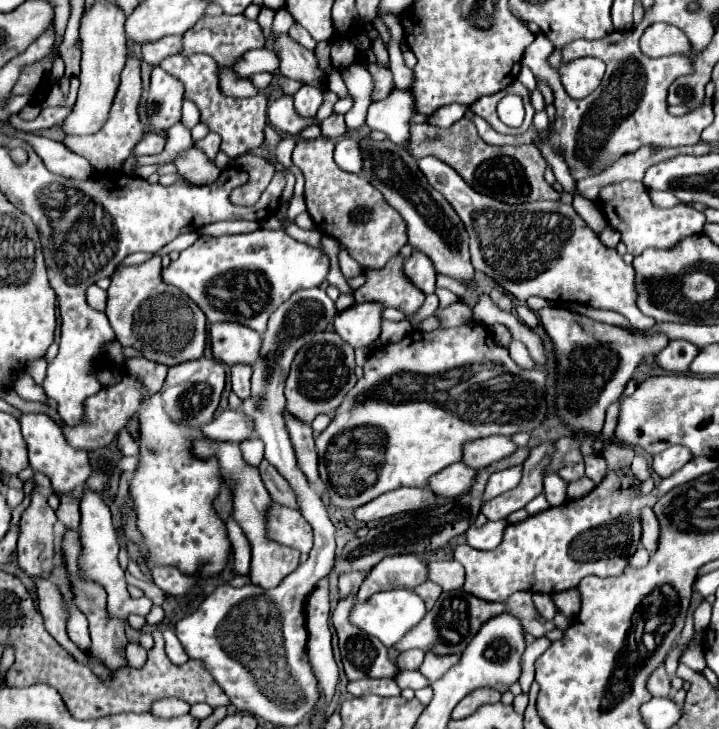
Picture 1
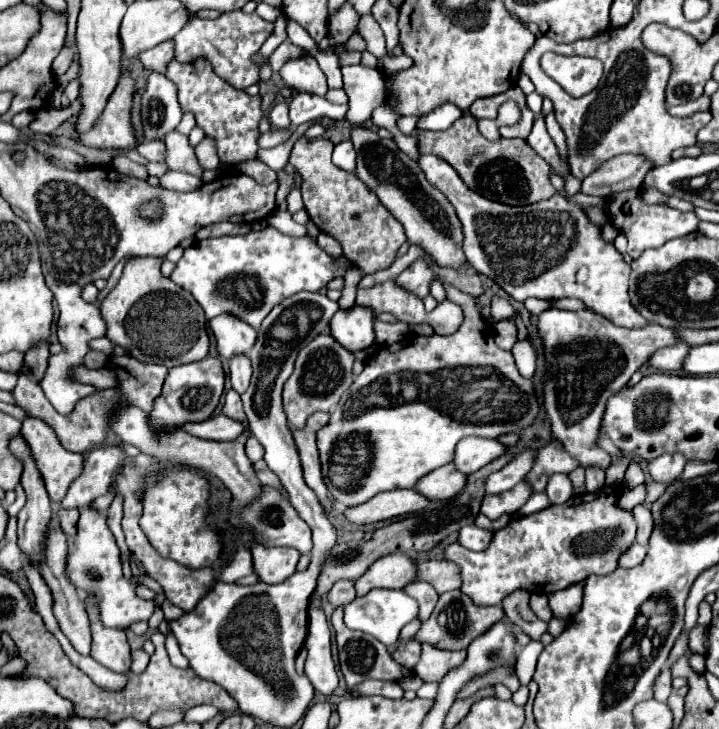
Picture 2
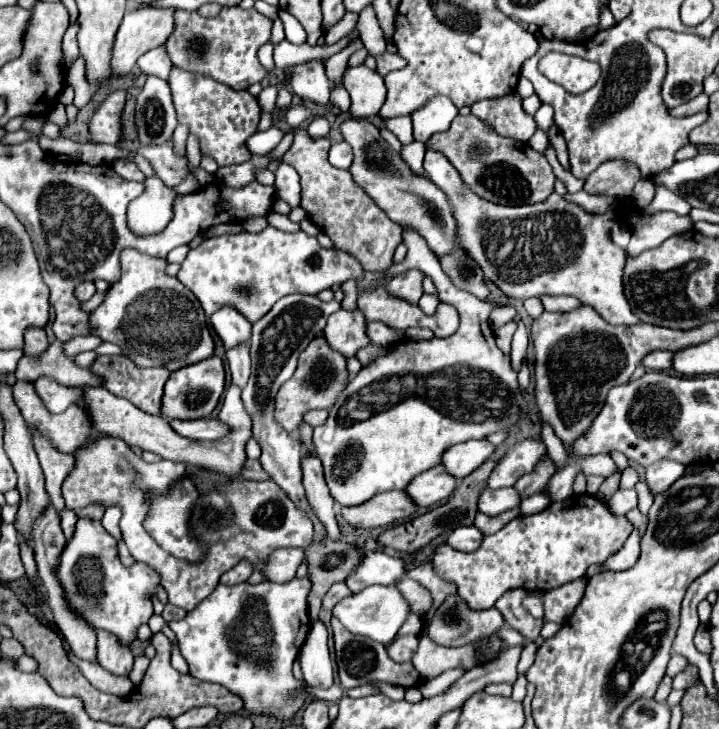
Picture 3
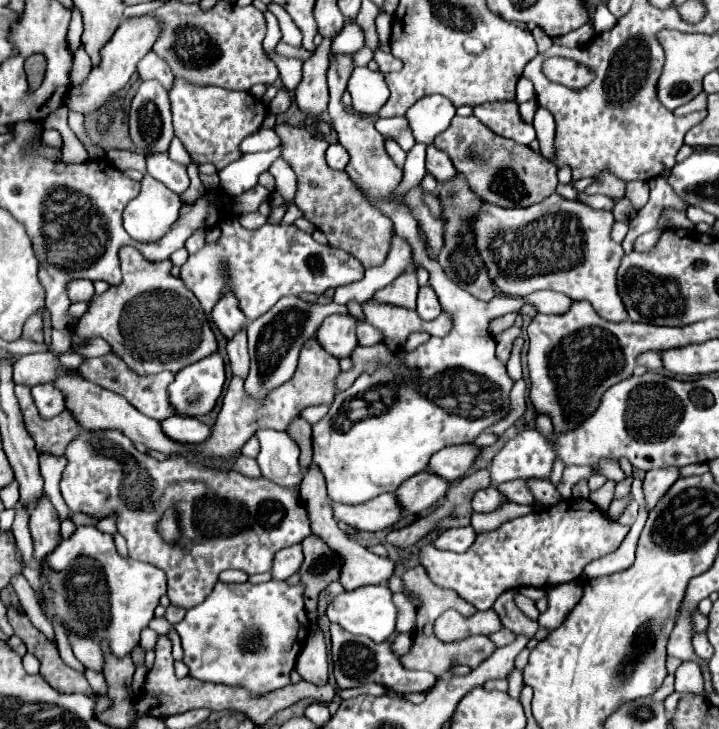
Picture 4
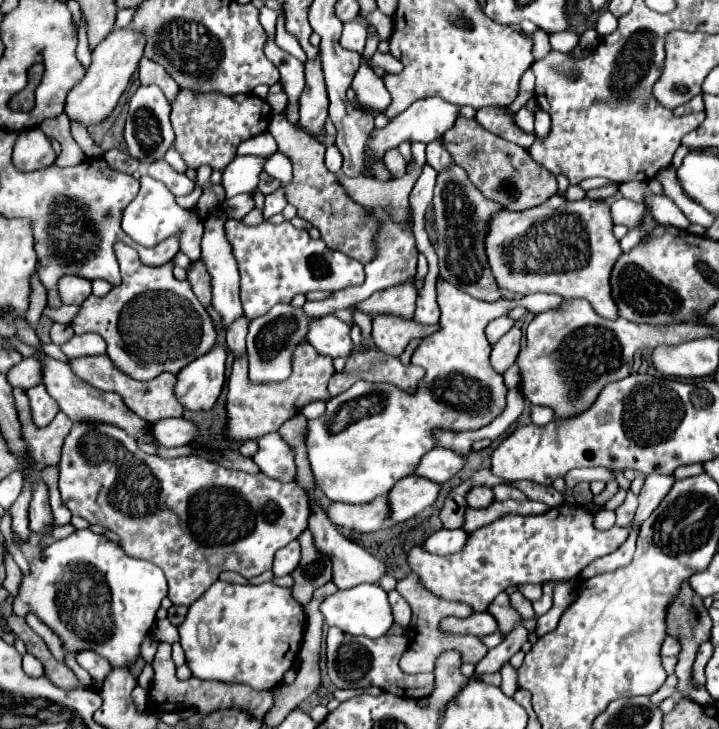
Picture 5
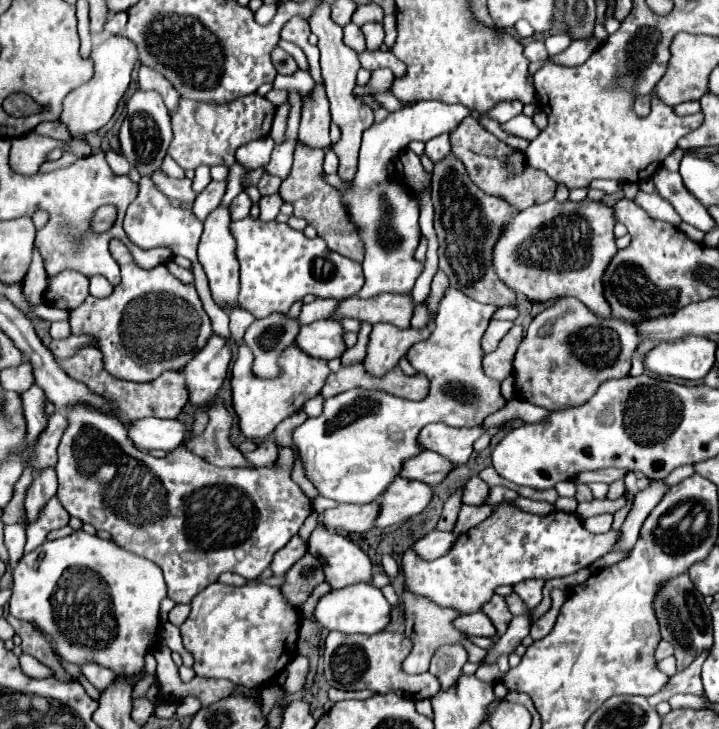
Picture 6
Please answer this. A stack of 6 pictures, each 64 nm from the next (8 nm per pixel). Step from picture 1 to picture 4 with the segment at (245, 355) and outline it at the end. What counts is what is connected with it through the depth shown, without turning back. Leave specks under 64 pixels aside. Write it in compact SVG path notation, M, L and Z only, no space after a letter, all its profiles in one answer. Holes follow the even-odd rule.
M228 292L220 298L220 304L212 310L212 322L218 326L218 330L224 334L226 340L232 340L238 332L246 328L246 316L236 306L236 298Z

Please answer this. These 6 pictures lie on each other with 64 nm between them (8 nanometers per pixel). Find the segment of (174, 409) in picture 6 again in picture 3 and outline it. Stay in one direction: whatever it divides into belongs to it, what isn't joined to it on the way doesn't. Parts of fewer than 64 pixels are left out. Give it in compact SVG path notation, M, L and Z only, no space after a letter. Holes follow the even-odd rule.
M98 356L92 372L98 376L104 376L104 388L110 390L118 398L130 400L134 406L148 414L160 414L160 400L164 392L164 384L170 376L166 368L138 368L130 358L126 356Z

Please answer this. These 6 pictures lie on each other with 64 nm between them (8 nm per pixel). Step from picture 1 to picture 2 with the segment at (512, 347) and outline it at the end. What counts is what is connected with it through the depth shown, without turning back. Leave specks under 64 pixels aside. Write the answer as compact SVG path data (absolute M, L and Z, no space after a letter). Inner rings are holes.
M518 340L510 352L516 360L516 366L518 366L520 374L530 378L536 372L536 352L532 350L532 346L526 340Z

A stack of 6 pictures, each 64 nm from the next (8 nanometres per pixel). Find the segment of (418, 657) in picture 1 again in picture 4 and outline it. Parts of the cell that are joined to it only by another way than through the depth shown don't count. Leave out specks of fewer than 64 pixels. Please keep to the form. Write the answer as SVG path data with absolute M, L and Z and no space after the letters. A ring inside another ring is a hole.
M398 634L392 642L392 652L402 658L404 654L408 654L412 648L412 634Z

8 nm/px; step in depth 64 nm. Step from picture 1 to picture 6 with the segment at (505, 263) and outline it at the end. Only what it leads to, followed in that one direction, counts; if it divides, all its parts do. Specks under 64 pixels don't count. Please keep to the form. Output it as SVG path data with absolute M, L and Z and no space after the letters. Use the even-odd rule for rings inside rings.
M448 134L436 136L430 142L426 142L426 156L436 164L440 160L444 160L450 154L450 140ZM554 198L518 212L510 218L492 248L492 262L498 278L522 292L530 300L556 300L574 296L582 300L594 314L612 316L612 308L604 298L602 276L618 252L614 242L614 212L604 202L584 198L580 202L556 202Z

